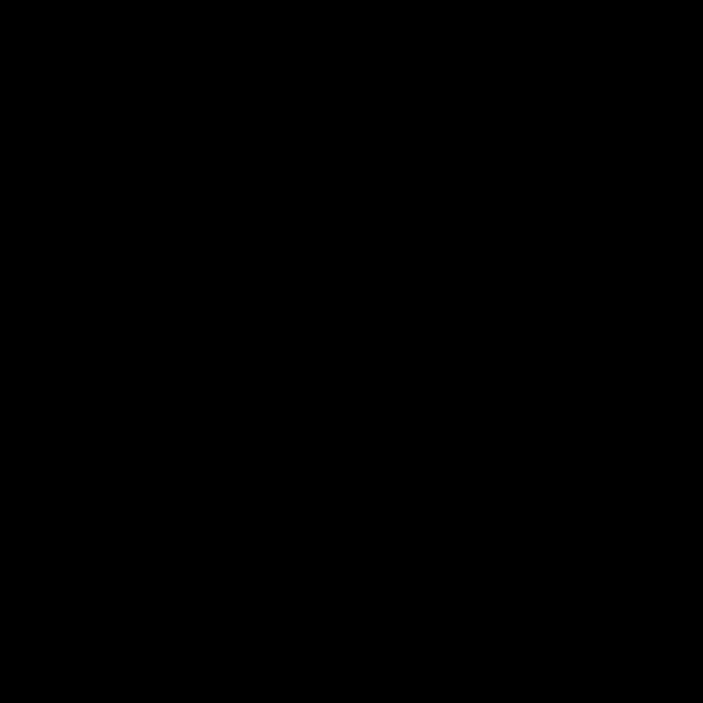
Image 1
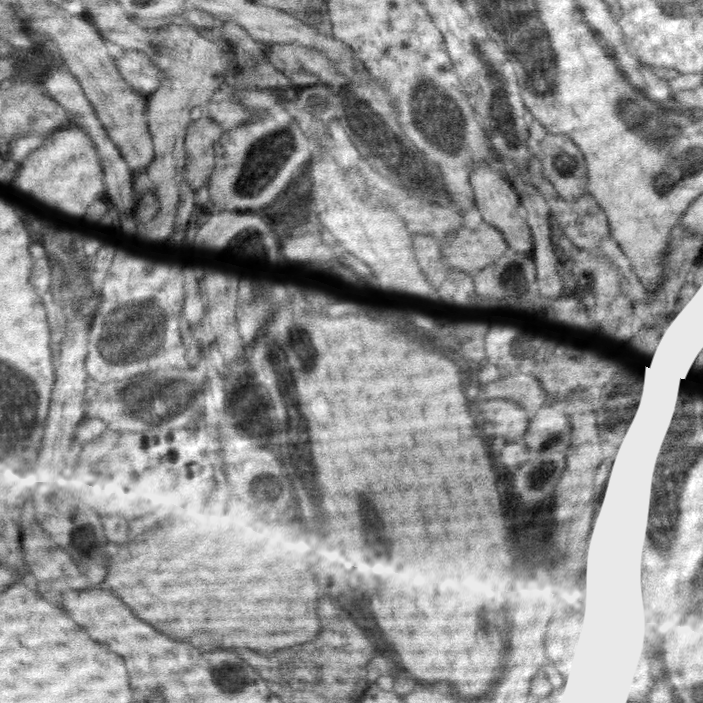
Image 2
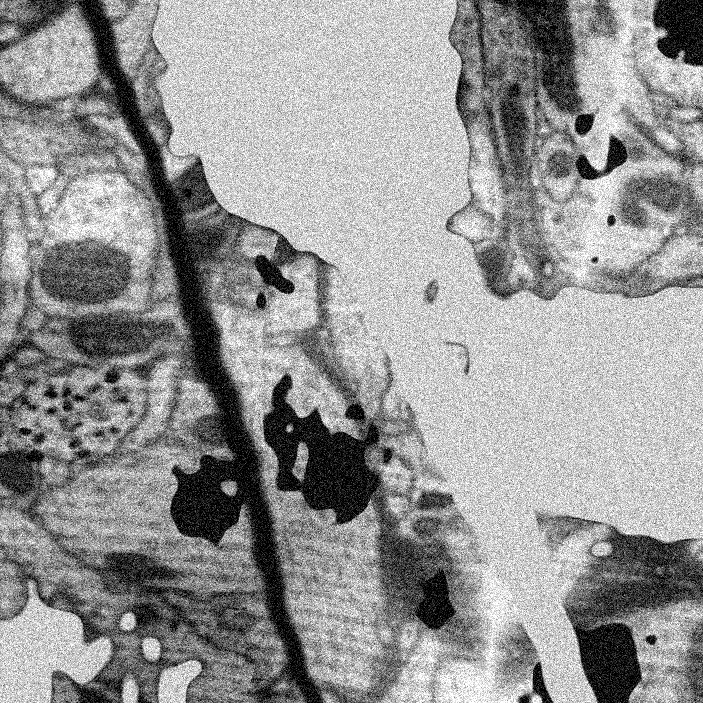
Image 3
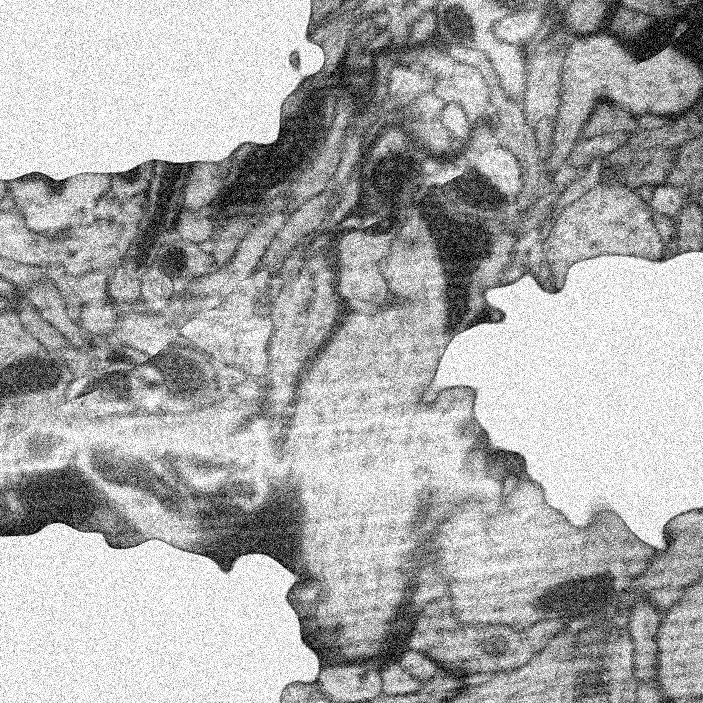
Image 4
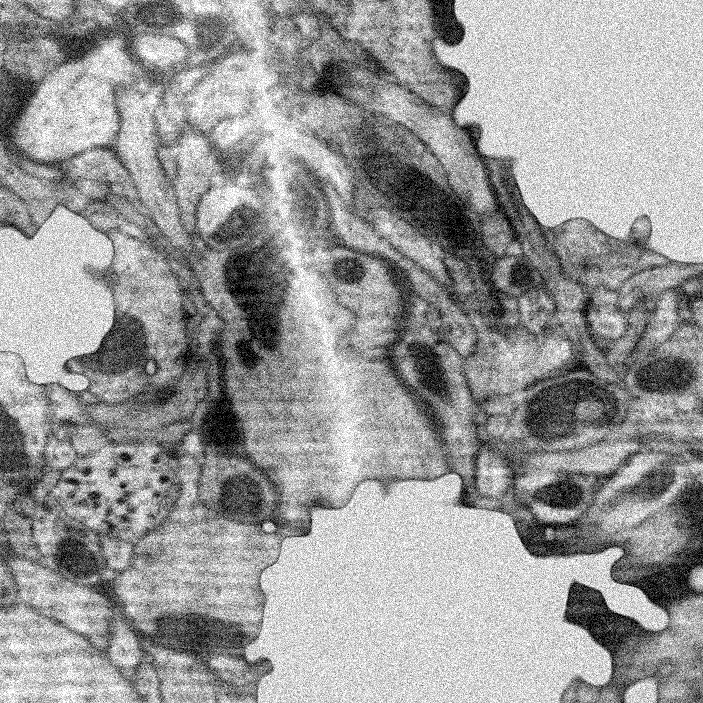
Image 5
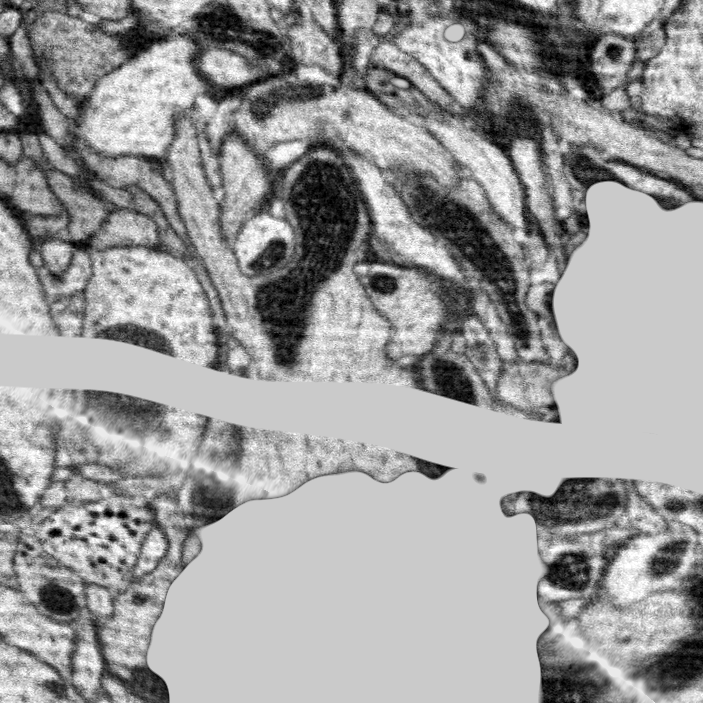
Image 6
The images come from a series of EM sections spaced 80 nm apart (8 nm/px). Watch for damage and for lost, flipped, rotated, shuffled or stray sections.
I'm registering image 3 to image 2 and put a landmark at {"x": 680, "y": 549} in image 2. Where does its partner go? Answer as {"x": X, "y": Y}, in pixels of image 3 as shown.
{"x": 508, "y": 610}

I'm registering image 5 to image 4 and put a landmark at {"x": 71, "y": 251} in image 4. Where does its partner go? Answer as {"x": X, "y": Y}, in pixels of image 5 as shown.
{"x": 617, "y": 253}

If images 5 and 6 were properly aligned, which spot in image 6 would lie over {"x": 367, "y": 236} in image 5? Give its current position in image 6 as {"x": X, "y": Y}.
{"x": 399, "y": 253}

